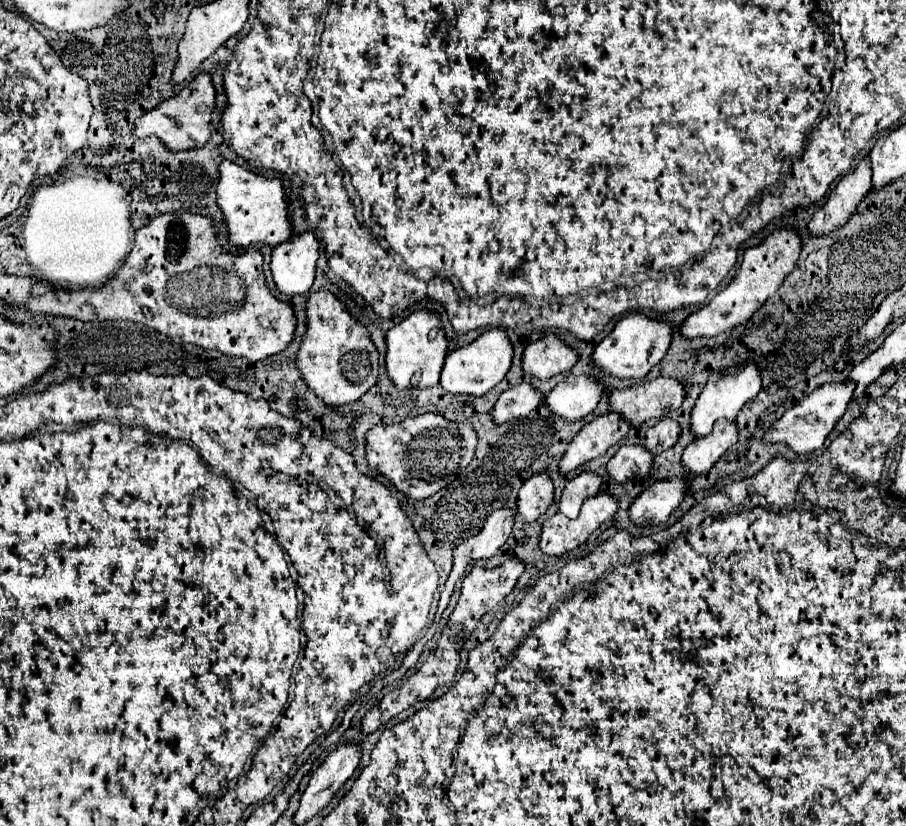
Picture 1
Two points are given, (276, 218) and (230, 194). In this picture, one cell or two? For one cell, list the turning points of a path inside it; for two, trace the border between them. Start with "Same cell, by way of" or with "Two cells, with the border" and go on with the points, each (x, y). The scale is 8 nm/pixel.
Same cell, by way of (235, 200)

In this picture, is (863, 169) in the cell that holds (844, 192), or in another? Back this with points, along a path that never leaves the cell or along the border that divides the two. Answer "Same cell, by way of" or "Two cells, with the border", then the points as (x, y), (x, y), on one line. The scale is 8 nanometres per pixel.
Same cell, by way of (857, 184)

